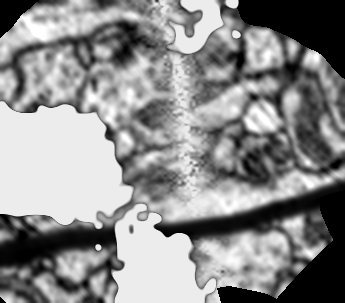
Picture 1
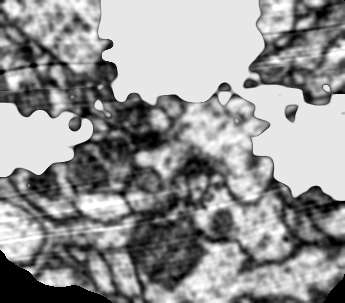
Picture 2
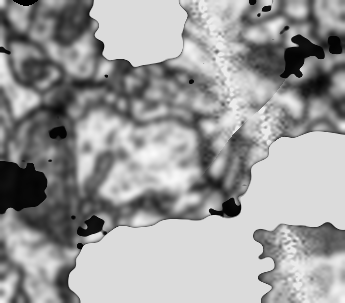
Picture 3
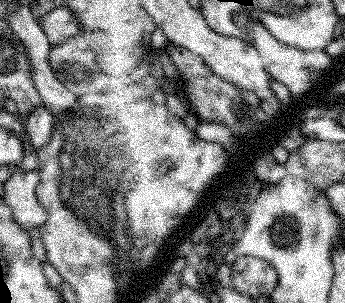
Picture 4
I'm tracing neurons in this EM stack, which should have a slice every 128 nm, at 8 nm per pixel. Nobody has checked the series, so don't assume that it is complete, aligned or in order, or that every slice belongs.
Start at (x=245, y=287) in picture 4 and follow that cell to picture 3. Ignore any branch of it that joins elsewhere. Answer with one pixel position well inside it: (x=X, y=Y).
(x=279, y=291)

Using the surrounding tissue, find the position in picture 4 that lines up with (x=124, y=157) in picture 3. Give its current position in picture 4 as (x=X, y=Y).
(x=185, y=169)

